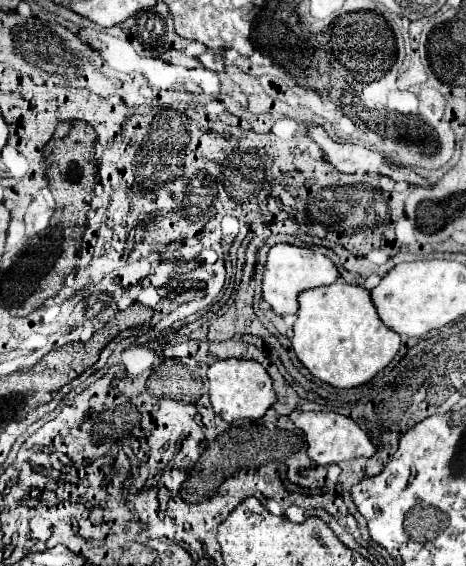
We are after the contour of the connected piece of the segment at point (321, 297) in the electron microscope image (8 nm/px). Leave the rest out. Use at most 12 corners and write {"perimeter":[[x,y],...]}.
{"perimeter":[[304,290],[292,350],[326,384],[384,370],[400,334],[370,292]]}

